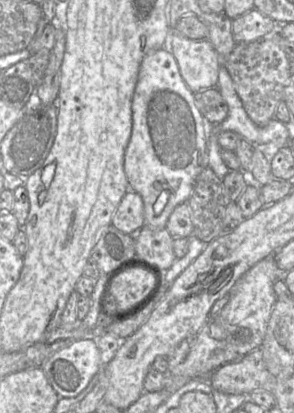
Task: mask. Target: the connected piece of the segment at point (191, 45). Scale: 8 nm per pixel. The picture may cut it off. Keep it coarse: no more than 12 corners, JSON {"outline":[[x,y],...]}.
{"outline":[[171,30],[171,53],[188,88],[216,87],[222,61],[208,39]]}

